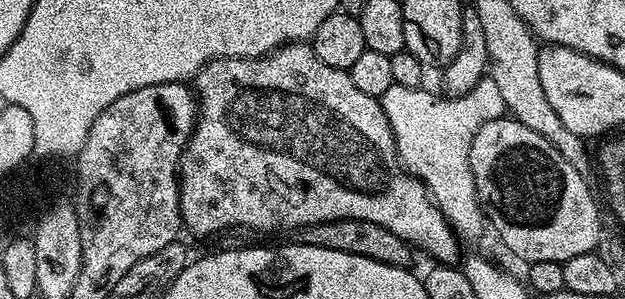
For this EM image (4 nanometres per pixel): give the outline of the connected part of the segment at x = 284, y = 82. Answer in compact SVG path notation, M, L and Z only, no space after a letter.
M292 41L289 45L279 45L271 53L263 57L219 57L217 61L206 63L194 78L194 93L198 98L198 116L196 128L188 138L183 154L178 162L182 176L178 181L178 196L180 198L180 219L185 230L188 229L196 237L208 237L211 233L220 233L223 229L253 229L256 233L276 233L279 229L293 231L306 224L320 224L332 220L360 219L369 220L386 230L392 231L398 239L412 247L429 253L433 262L441 265L456 265L461 260L461 238L433 201L423 181L405 171L396 156L396 141L392 137L384 108L377 98L358 91L354 87L354 79L347 69L329 67L318 59L311 44L303 41Z

